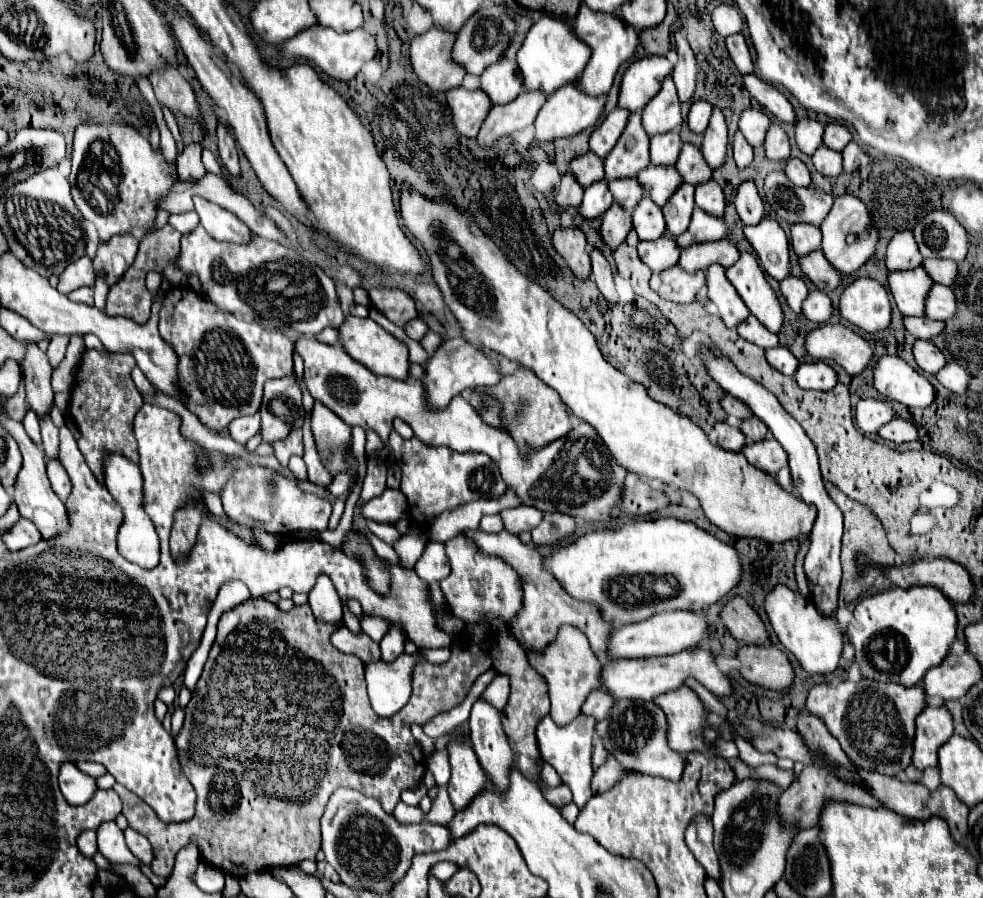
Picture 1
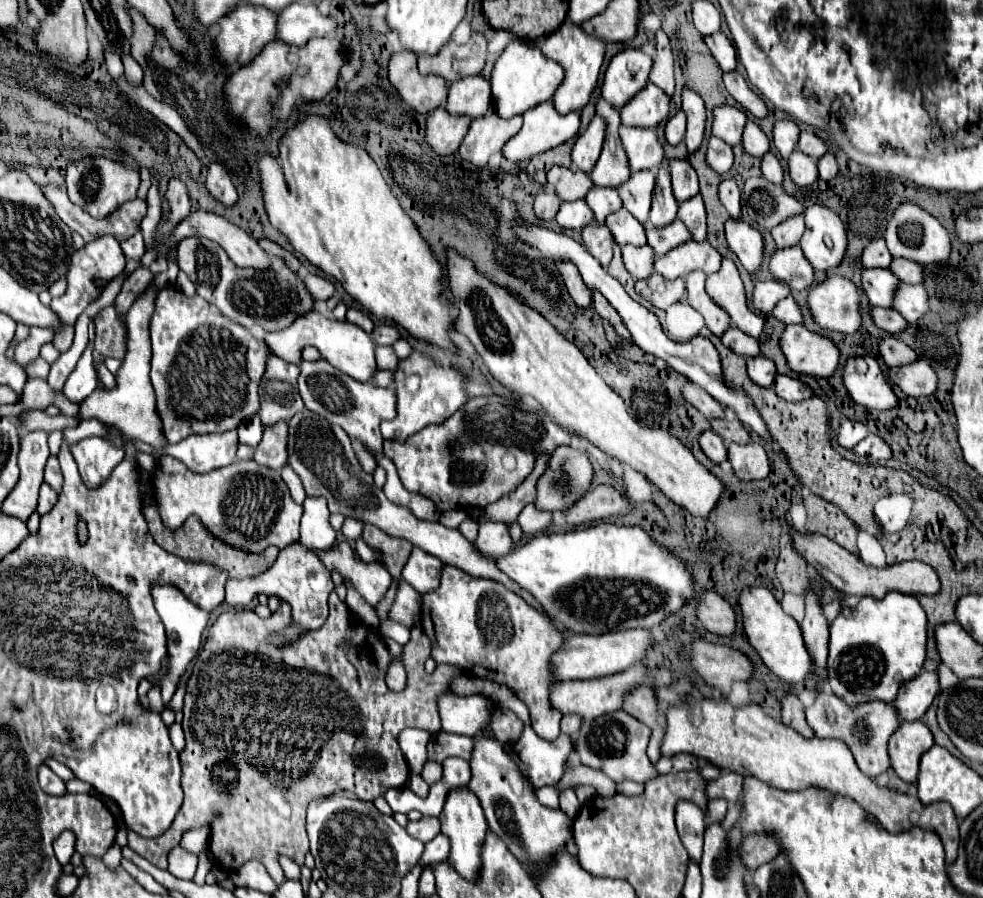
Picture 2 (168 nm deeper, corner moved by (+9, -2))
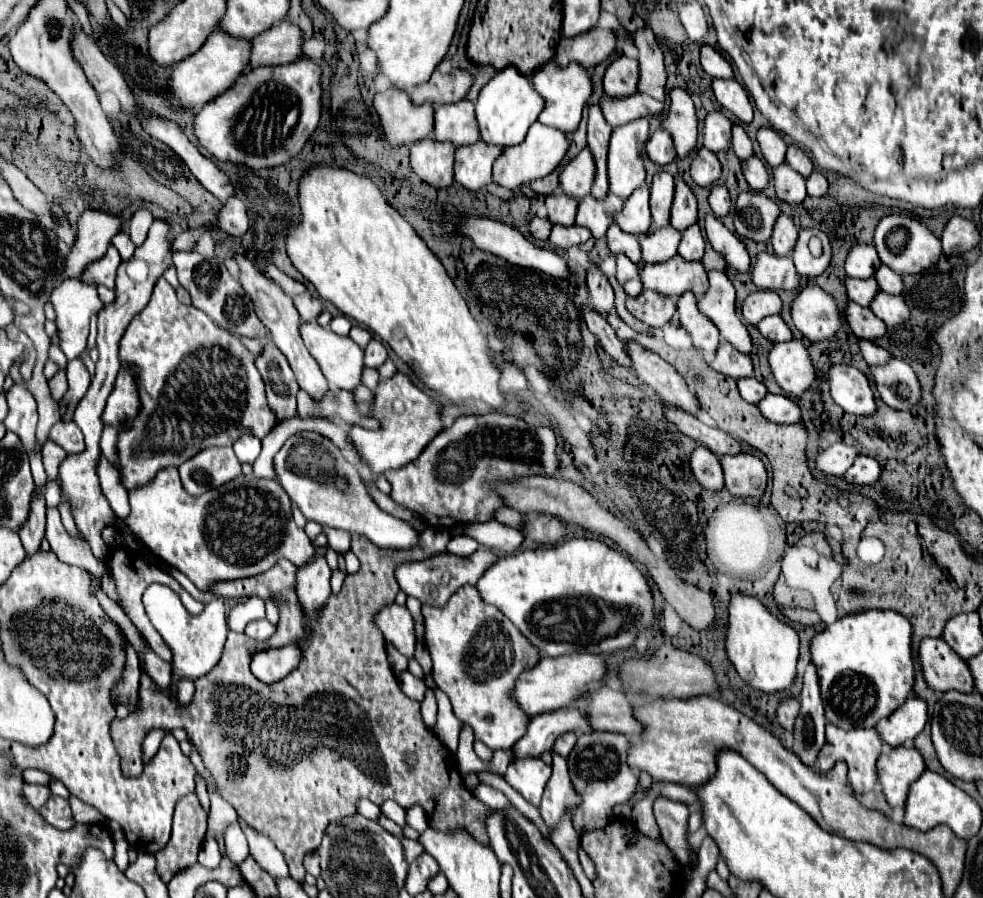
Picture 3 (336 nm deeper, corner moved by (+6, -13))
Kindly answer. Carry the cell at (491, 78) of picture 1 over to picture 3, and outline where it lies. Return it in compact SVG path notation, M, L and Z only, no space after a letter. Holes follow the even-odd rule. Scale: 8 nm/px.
M460 100L456 104L434 106L434 140L452 142L454 146L474 144L478 140L478 124L474 122L474 104Z

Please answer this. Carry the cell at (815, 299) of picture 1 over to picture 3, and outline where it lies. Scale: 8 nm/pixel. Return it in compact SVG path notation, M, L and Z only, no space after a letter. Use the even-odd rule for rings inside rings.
M778 314L760 320L760 322L756 324L756 328L758 328L760 334L762 334L766 340L770 340L772 344L792 340L792 332L790 332L790 328L784 324L784 320L782 320Z

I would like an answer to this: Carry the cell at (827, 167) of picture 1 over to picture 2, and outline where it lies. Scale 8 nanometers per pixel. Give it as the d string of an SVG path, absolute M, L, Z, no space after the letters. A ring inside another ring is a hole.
M793 151L793 155L789 157L789 175L795 185L811 185L819 179L817 161L809 155L803 155L801 151Z

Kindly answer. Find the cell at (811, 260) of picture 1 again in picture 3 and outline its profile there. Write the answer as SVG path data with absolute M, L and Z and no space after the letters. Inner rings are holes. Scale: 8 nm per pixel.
M760 252L752 260L752 282L762 290L790 290L794 292L800 286L800 276L794 270L790 256L776 256Z

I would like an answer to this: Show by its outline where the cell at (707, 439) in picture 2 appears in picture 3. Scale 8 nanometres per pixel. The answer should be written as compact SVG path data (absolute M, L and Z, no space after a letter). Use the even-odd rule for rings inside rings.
M698 446L690 454L692 474L702 488L706 488L706 490L722 490L724 488L722 468L718 466L718 462L720 462L720 458L716 454L710 454L710 450L706 450L704 446Z

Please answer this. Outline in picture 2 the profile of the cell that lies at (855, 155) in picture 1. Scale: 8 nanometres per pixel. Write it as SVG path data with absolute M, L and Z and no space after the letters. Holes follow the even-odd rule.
M827 153L819 159L819 179L833 179L839 173L839 165L837 165L837 157L833 153Z

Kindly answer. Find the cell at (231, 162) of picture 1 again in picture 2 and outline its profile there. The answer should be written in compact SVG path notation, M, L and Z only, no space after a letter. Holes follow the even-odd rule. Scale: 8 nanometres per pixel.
M209 163L205 183L207 183L209 193L217 201L221 201L223 205L229 207L229 205L233 205L237 201L237 191L235 191L235 187L231 183L231 177L229 177L227 169L221 163Z

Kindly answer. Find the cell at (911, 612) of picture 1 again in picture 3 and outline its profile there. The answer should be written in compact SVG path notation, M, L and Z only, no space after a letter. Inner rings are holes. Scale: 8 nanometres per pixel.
M866 610L846 614L834 624L818 632L810 642L810 658L818 670L820 692L824 702L826 720L842 730L852 728L874 728L878 720L890 716L906 698L912 694L914 664L910 652L912 626L894 610Z

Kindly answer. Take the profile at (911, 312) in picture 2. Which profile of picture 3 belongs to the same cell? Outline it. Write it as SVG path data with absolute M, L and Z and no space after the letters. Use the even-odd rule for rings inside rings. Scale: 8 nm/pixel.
M878 292L876 298L870 304L870 310L888 326L896 326L902 324L906 318L910 318L910 310L906 310L906 304L902 300L902 296L890 296L890 294L882 294Z

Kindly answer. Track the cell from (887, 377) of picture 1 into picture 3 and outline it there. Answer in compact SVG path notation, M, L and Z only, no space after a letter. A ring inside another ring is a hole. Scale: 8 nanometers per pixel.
M832 364L828 370L828 382L832 400L844 412L858 416L872 416L876 412L870 382L860 370L848 364Z

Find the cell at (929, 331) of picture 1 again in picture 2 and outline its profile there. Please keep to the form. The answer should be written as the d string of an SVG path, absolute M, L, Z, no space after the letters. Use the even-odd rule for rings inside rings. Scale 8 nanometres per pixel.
M871 307L871 315L873 315L873 321L879 329L895 335L895 333L901 333L909 327L909 323L903 319L901 313L893 311L893 309L881 309L881 307Z

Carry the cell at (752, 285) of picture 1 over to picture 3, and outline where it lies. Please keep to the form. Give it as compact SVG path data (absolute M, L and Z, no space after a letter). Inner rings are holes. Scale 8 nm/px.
M708 270L708 282L708 290L698 298L698 310L716 324L726 342L730 342L738 352L750 354L752 342L746 324L736 316L736 290L732 282L718 270Z

